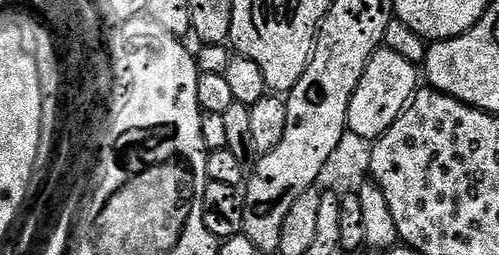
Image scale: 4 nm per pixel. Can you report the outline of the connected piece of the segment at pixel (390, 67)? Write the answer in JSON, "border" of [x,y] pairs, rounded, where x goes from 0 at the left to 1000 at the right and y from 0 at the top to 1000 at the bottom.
{"border":[[[758,188],[739,227],[739,259],[731,259],[731,290],[723,290],[723,322],[699,400],[697,518],[745,557],[772,529],[832,380],[842,341],[840,314],[844,329],[844,282],[834,255],[812,243],[812,227],[804,227],[804,212],[788,212],[788,196]]]}

